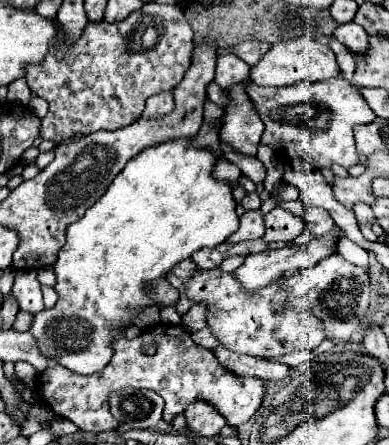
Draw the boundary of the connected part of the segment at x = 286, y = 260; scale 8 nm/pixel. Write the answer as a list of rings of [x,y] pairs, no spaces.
[[[311,240],[305,248],[279,248],[265,250],[259,254],[251,254],[245,262],[235,270],[235,278],[247,292],[257,292],[271,282],[283,278],[289,270],[303,270],[315,266],[319,260],[329,256],[327,244],[319,244],[319,240]]]

